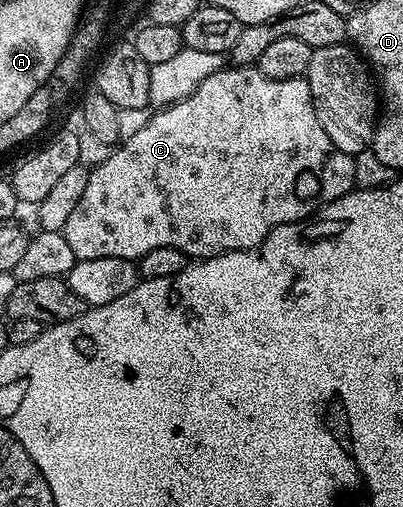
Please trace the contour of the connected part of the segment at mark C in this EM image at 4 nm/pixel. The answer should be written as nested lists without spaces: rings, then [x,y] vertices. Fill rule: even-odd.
[[[227,65],[223,70],[213,73],[213,77],[205,77],[201,85],[189,97],[185,97],[180,103],[172,103],[169,107],[156,110],[137,133],[126,136],[114,148],[115,151],[108,159],[100,161],[96,167],[90,168],[91,176],[89,185],[85,185],[85,194],[81,201],[77,201],[77,209],[65,221],[62,232],[65,241],[73,248],[76,260],[92,259],[93,257],[121,257],[138,261],[149,249],[161,249],[162,247],[176,247],[184,251],[189,257],[196,260],[208,259],[221,253],[230,251],[248,251],[253,249],[267,236],[277,225],[282,223],[297,223],[300,219],[308,218],[307,199],[299,192],[299,183],[303,183],[310,177],[313,182],[319,183],[320,200],[323,203],[331,203],[347,195],[355,187],[355,161],[352,156],[337,149],[333,141],[329,141],[329,133],[321,129],[321,121],[317,121],[317,113],[313,109],[313,93],[309,93],[309,85],[306,78],[298,79],[270,79],[261,73],[255,65]]]

